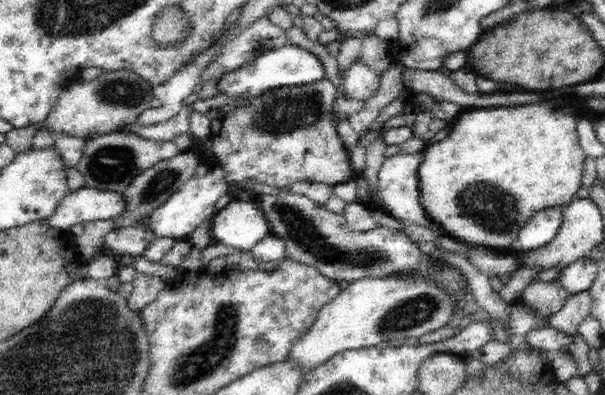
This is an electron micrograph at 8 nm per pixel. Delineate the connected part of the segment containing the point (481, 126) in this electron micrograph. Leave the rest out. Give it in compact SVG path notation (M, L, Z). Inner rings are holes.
M527 104L527 106L515 106L513 108L489 108L489 110L463 109L459 117L454 121L454 126L448 128L444 134L432 138L429 144L423 150L422 160L418 168L419 199L425 214L434 223L441 226L442 230L457 240L465 244L485 247L490 250L507 250L510 244L513 244L518 237L518 231L523 225L540 210L553 208L559 204L568 204L573 198L578 198L583 193L581 176L583 176L583 162L588 156L585 155L583 147L579 145L579 134L577 134L577 112L569 112L570 108L554 108L550 104ZM499 190L507 190L511 194L519 196L499 196Z

